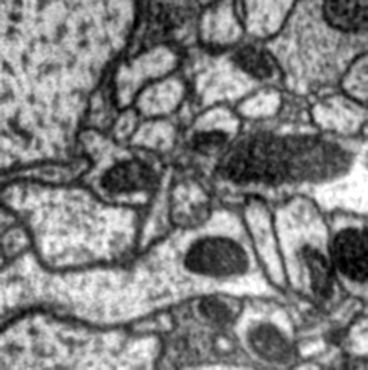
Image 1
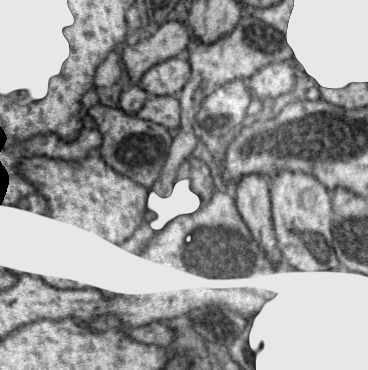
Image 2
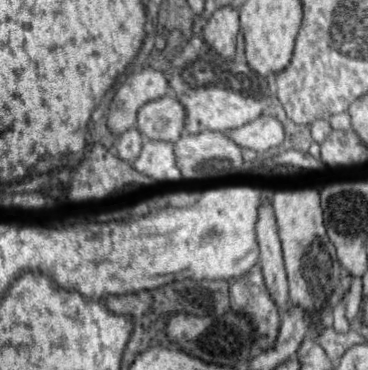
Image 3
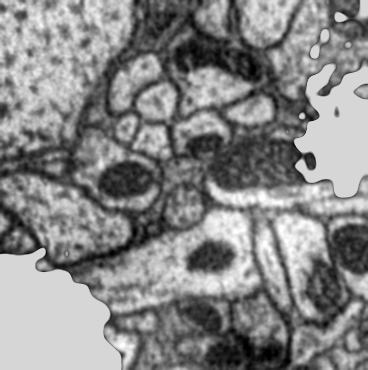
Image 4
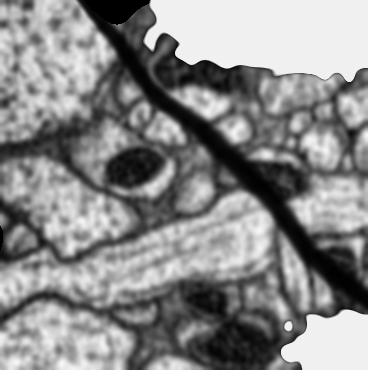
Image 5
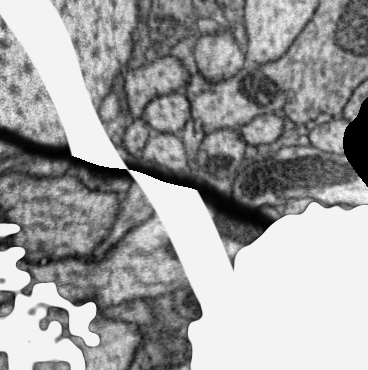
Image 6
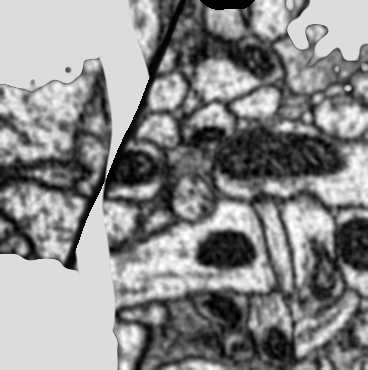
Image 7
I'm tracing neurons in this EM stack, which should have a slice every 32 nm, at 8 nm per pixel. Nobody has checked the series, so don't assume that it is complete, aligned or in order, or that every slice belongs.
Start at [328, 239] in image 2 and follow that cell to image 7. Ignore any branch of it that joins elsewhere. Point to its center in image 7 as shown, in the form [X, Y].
[310, 230]

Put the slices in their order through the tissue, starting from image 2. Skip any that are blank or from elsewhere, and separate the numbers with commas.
2, 6, 1, 7, 4, 3, 5

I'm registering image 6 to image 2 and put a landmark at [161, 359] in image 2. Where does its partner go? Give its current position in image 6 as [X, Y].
[144, 341]

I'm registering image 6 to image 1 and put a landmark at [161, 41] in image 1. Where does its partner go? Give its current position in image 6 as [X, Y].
[161, 57]

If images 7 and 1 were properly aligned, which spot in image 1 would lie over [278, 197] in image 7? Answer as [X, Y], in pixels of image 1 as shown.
[273, 206]

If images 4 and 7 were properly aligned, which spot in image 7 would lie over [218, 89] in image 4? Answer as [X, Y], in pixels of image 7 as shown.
[224, 84]

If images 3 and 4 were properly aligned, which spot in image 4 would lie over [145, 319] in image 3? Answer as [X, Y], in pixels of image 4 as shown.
[150, 337]

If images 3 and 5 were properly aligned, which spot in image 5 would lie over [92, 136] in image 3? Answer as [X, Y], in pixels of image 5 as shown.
[101, 106]

